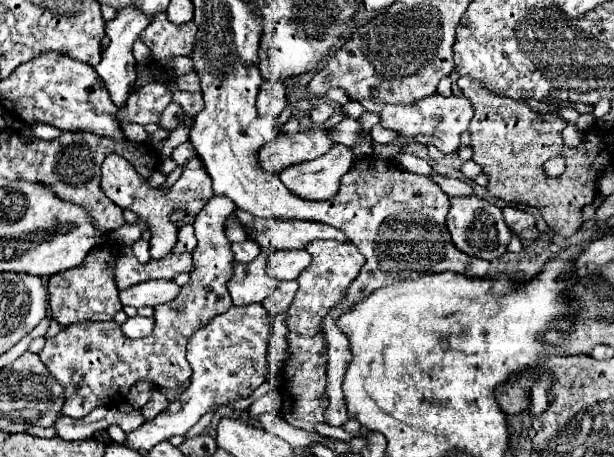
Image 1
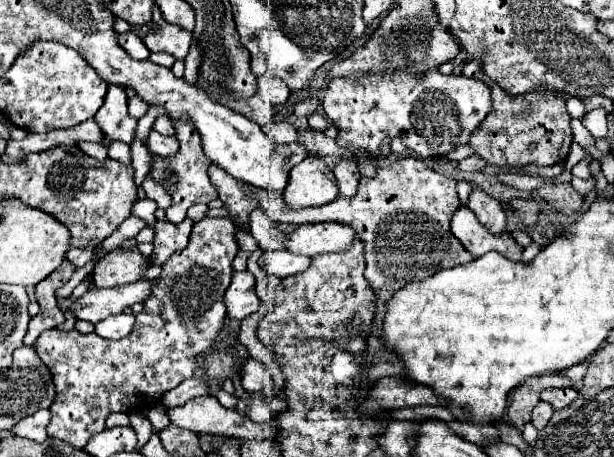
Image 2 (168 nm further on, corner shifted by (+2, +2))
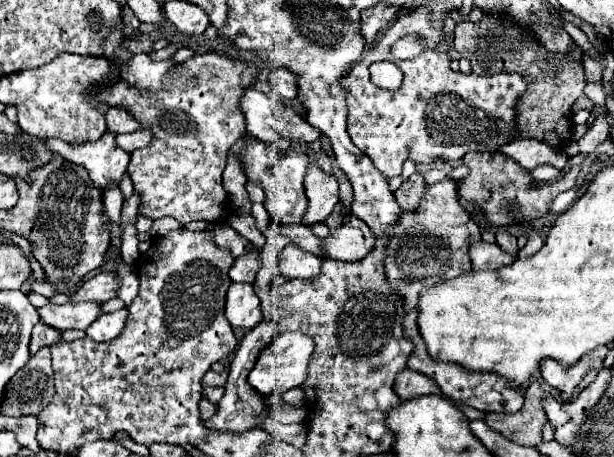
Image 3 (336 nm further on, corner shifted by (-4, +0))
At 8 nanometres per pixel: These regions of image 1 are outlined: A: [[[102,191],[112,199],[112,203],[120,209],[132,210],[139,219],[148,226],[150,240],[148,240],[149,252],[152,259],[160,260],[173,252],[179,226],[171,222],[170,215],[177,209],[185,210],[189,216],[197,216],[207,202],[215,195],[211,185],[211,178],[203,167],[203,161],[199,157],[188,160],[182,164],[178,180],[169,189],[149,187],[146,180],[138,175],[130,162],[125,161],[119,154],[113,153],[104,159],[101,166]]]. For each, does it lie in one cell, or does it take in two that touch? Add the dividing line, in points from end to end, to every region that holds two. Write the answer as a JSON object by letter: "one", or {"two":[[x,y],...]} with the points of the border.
{"A":"one"}

